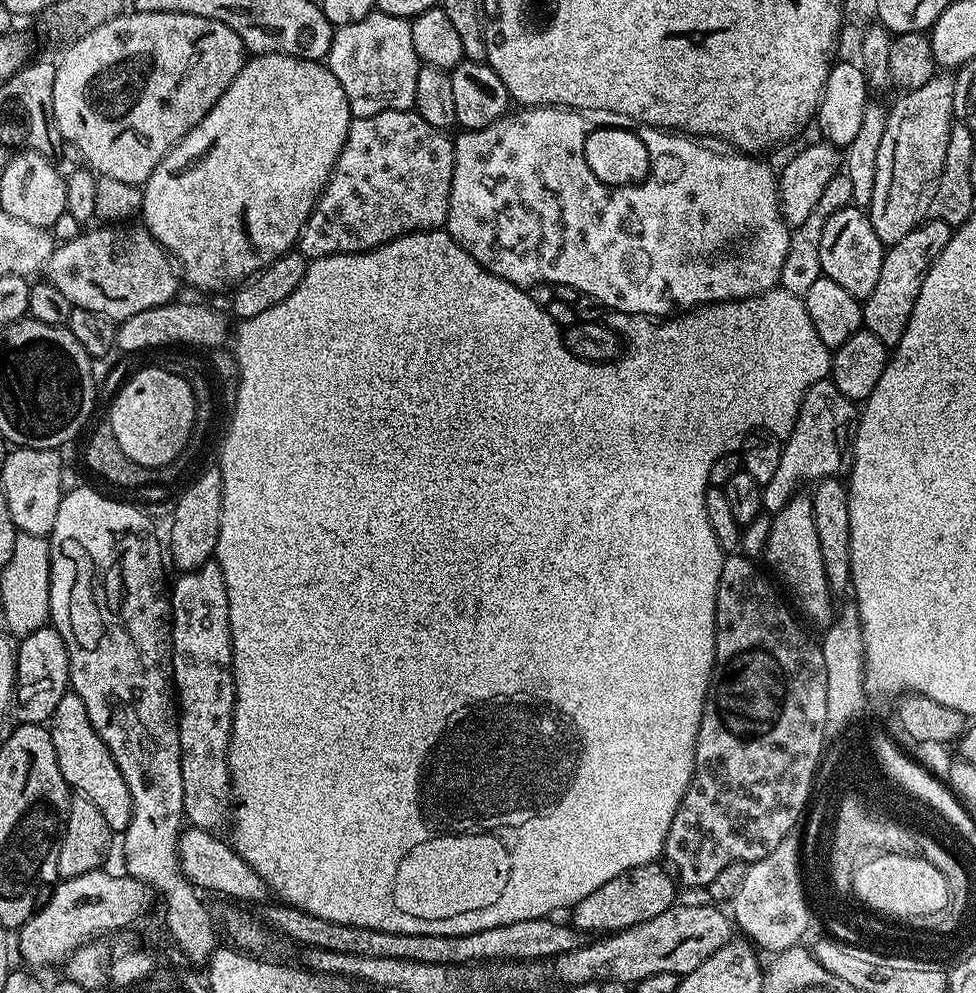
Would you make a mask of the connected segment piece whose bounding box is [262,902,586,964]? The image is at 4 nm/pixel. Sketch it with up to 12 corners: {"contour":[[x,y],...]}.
{"contour":[[284,902],[264,916],[300,946],[431,964],[548,960],[583,948],[555,919],[469,936],[326,922]]}

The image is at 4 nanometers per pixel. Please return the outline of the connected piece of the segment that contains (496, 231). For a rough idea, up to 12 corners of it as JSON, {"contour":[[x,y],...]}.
{"contour":[[571,108],[455,137],[446,230],[625,316],[762,296],[763,159],[676,138],[643,181]]}

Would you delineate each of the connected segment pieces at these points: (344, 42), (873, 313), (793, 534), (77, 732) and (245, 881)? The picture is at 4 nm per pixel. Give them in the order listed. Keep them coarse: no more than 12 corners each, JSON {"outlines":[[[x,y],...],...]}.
{"outlines":[[[411,19],[336,28],[326,63],[353,117],[415,109]],[[928,218],[885,251],[863,327],[894,346],[934,250],[953,225]],[[812,498],[771,517],[766,559],[816,624],[834,617]],[[76,692],[54,706],[58,770],[123,834],[130,790]],[[209,829],[181,831],[193,887],[263,903],[268,884]]]}

